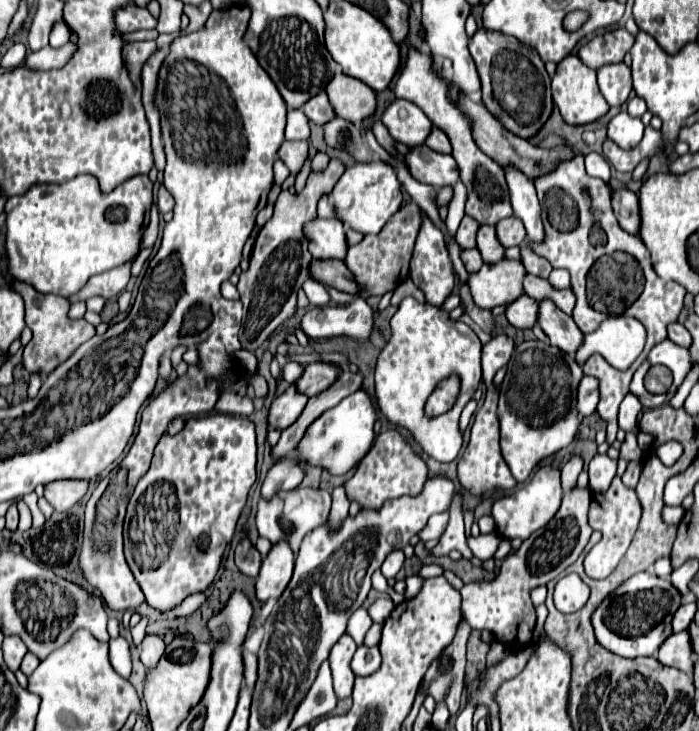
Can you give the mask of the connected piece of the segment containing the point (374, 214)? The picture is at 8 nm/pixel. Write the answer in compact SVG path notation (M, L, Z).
M386 161L356 163L344 171L334 191L330 193L330 201L336 205L336 213L342 223L348 223L352 229L364 235L378 233L384 227L384 223L402 205L402 189L400 189L396 169Z

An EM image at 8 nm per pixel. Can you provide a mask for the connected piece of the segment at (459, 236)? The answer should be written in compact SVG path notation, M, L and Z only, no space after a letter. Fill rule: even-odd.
M464 215L458 231L456 231L456 241L460 249L476 249L476 233L480 229L480 223L468 215Z

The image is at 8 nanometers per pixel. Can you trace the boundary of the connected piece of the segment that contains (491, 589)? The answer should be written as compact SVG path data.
M574 489L564 495L558 513L544 527L534 531L520 549L512 551L494 581L490 583L470 583L460 589L462 593L462 613L472 629L488 630L494 637L510 647L510 651L520 651L532 641L532 631L536 625L536 610L530 601L530 589L546 585L550 579L558 577L568 565L572 565L588 543L592 529L588 525L588 505L590 493L586 489Z

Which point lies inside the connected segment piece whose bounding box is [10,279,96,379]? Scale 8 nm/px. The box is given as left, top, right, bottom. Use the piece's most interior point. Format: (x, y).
(55, 336)

